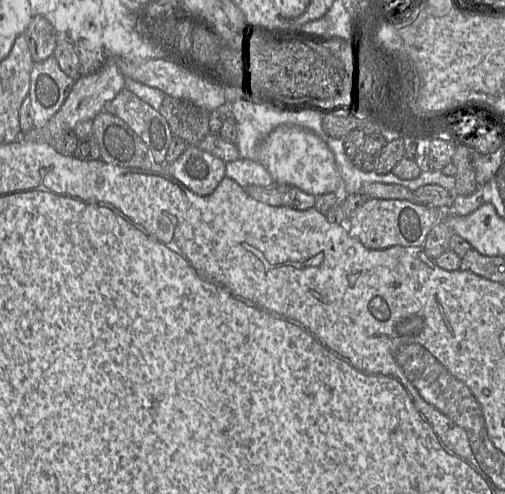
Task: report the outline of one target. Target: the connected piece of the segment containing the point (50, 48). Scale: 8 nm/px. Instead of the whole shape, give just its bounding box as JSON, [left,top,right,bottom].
[25,16,58,63]

